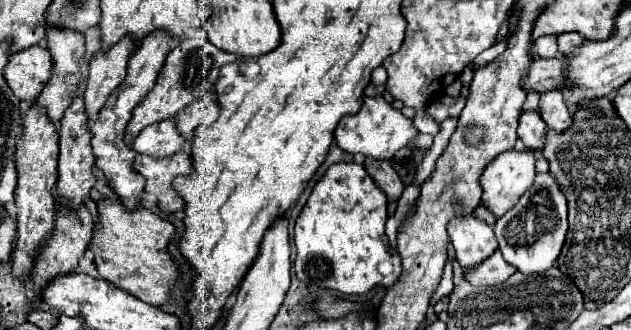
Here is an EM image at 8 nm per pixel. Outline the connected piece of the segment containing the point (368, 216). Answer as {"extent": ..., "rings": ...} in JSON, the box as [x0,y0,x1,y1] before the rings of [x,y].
{"extent":[294,162,400,294],"rings":[[[338,162],[316,182],[296,228],[294,270],[300,282],[344,294],[366,294],[374,286],[390,286],[400,276],[400,256],[384,236],[386,194],[368,178],[362,164]]]}

